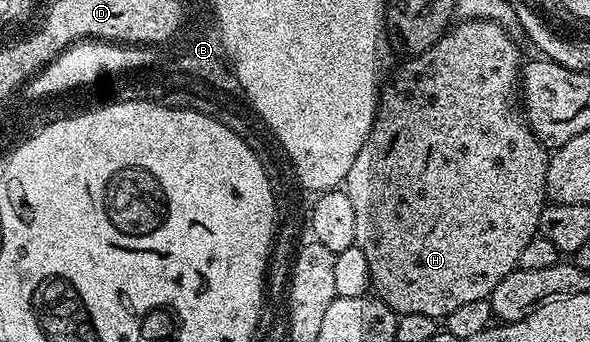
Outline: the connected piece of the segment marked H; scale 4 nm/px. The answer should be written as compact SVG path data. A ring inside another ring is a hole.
M461 20L454 23L445 35L435 42L426 52L410 56L405 65L397 73L384 81L381 99L377 102L377 113L373 119L371 130L367 134L367 142L363 142L363 150L355 154L355 162L351 162L351 170L347 170L347 178L343 191L351 198L351 206L355 210L355 246L363 250L367 257L367 270L371 270L369 279L372 291L392 312L398 314L427 314L434 318L443 318L451 314L459 306L467 302L484 300L517 268L520 252L526 248L527 242L538 235L541 226L541 215L547 207L545 187L547 186L547 168L550 153L541 139L529 129L529 121L520 111L513 109L515 89L523 67L521 52L512 40L510 29L497 24L493 20Z

